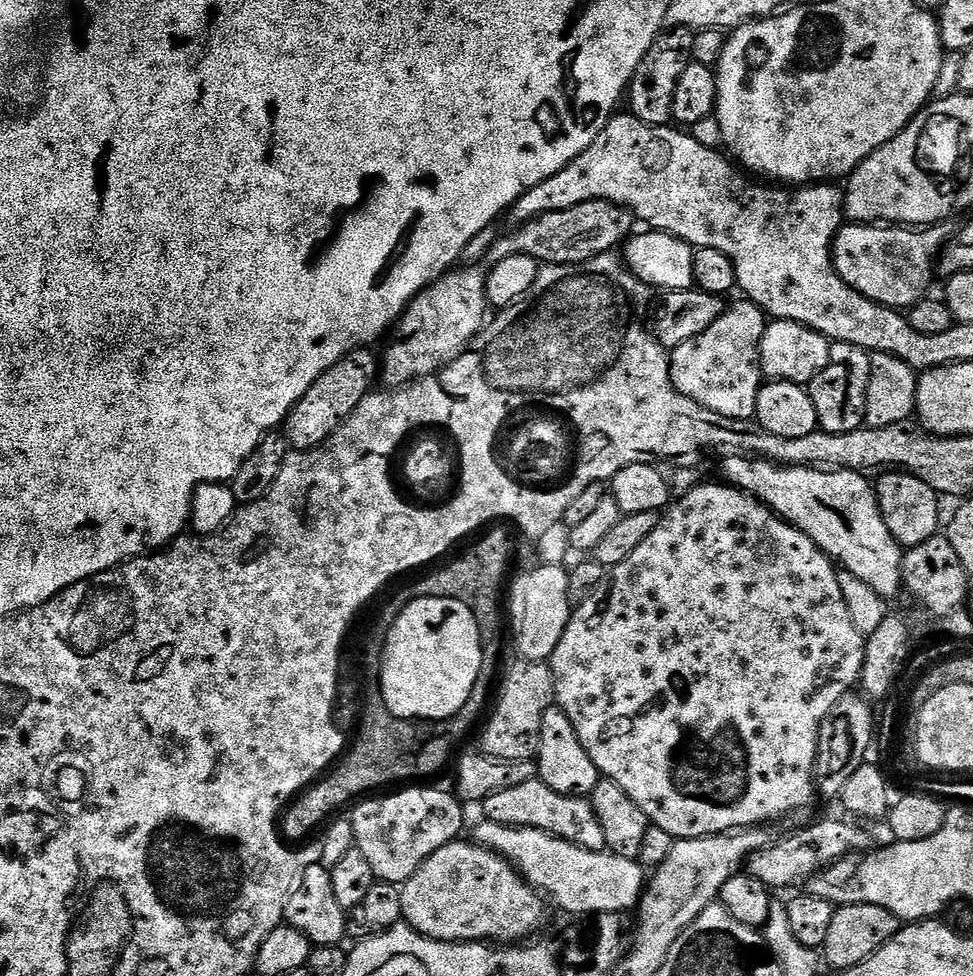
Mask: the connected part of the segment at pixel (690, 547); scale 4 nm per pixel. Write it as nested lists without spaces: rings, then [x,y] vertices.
[[[700,482],[695,488],[683,493],[679,497],[680,501],[677,504],[675,501],[661,515],[658,526],[652,531],[650,538],[646,538],[646,542],[642,542],[642,546],[638,546],[638,550],[634,550],[634,554],[630,554],[630,558],[626,558],[626,562],[618,562],[618,566],[611,568],[605,575],[604,581],[598,586],[598,590],[594,590],[594,594],[590,594],[590,598],[575,605],[572,617],[569,618],[566,630],[562,634],[550,661],[552,677],[554,678],[555,703],[570,718],[586,754],[590,754],[594,766],[598,766],[601,777],[605,780],[618,782],[618,786],[622,786],[622,790],[626,790],[626,794],[630,794],[630,798],[634,798],[634,802],[638,802],[640,809],[648,815],[649,821],[655,827],[666,830],[666,834],[675,836],[677,840],[716,836],[719,832],[729,832],[735,828],[764,826],[772,822],[768,820],[780,820],[783,816],[790,815],[791,812],[800,812],[803,808],[810,807],[812,799],[817,799],[818,796],[814,769],[816,767],[816,747],[820,737],[820,724],[828,717],[830,710],[834,710],[836,703],[857,687],[860,671],[864,665],[866,637],[860,633],[858,626],[854,626],[854,622],[850,619],[850,610],[846,610],[846,598],[842,598],[842,586],[838,586],[838,578],[836,577],[837,565],[805,532],[800,532],[794,525],[781,520],[772,509],[767,508],[763,502],[757,500],[751,492],[743,492],[742,489],[734,488],[727,482],[719,483],[704,484],[704,482]]]

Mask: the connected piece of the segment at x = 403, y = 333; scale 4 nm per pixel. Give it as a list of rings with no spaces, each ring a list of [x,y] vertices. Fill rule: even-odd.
[[[480,266],[465,267],[465,272],[449,270],[423,288],[410,303],[395,325],[396,337],[382,352],[382,380],[389,389],[400,390],[417,380],[435,376],[451,360],[457,360],[469,347],[476,335],[486,328],[484,315],[490,312],[488,277]]]

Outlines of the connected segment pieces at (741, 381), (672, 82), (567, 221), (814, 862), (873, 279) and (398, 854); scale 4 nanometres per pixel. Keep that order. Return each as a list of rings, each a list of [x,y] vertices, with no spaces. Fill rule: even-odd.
[[[740,298],[737,304],[729,303],[702,334],[671,349],[668,369],[673,386],[714,414],[735,420],[753,419],[762,387],[760,343],[765,327],[766,313],[757,304],[747,298]]]
[[[672,28],[661,32],[660,36],[650,46],[646,58],[632,75],[632,82],[626,89],[626,104],[630,107],[631,115],[636,116],[647,124],[667,125],[672,120],[674,106],[674,90],[678,87],[678,78],[682,78],[682,70],[693,63],[692,47],[694,35],[686,28]]]
[[[609,200],[582,202],[582,206],[570,206],[570,210],[554,210],[550,214],[542,214],[512,230],[516,232],[509,236],[501,235],[492,246],[490,256],[493,261],[525,255],[533,256],[538,262],[581,264],[619,249],[622,242],[633,235],[632,224],[634,225],[632,213],[619,204],[612,204]]]
[[[820,820],[817,824],[808,824],[797,830],[785,840],[773,839],[762,850],[750,854],[746,861],[747,875],[758,878],[770,890],[792,888],[795,884],[803,885],[812,875],[831,864],[853,854],[864,854],[873,847],[872,836],[864,828],[855,828],[844,820]]]
[[[845,223],[832,243],[832,261],[849,288],[858,290],[875,304],[907,310],[925,299],[940,249],[948,243],[950,232],[943,223],[927,227],[881,226],[879,223]]]
[[[408,786],[405,792],[396,792],[393,796],[384,796],[381,800],[372,800],[376,798],[364,798],[359,801],[351,809],[350,819],[352,822],[352,829],[354,830],[354,847],[358,850],[362,850],[362,854],[370,861],[370,866],[374,870],[374,874],[376,875],[377,881],[386,883],[386,884],[394,884],[397,886],[402,886],[408,881],[411,876],[413,876],[418,870],[418,866],[422,866],[422,862],[426,862],[426,858],[430,858],[430,854],[434,854],[438,850],[442,850],[442,846],[446,846],[447,844],[452,843],[453,840],[457,839],[461,835],[460,832],[464,828],[464,808],[465,805],[461,803],[459,799],[451,791],[443,792],[440,788],[412,788],[416,786]]]

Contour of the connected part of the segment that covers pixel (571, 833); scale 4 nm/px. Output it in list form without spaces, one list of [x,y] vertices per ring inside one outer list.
[[[538,778],[487,796],[482,801],[482,808],[487,819],[511,828],[537,828],[586,850],[602,852],[606,849],[606,834],[602,832],[602,822],[598,822],[598,814],[594,814],[591,803],[582,796],[558,794]]]

